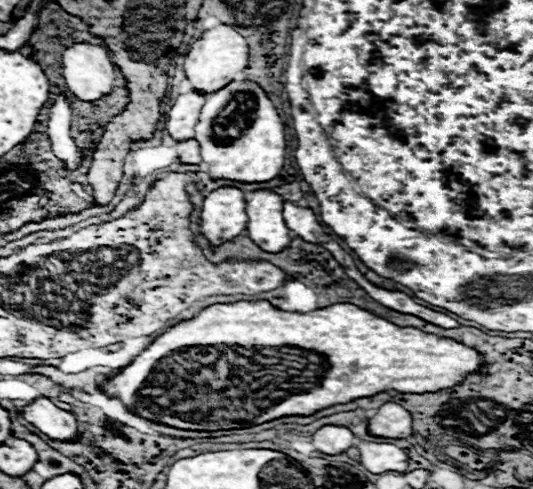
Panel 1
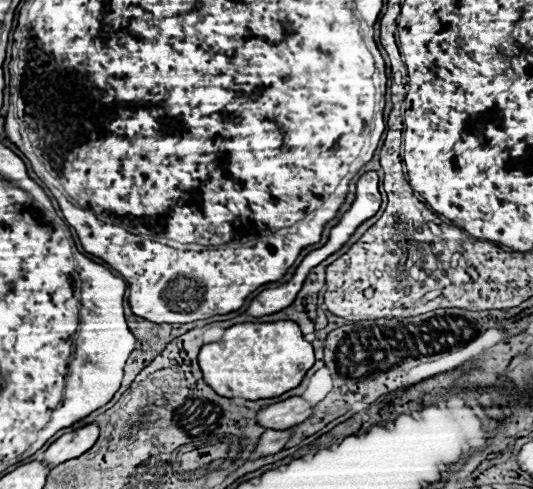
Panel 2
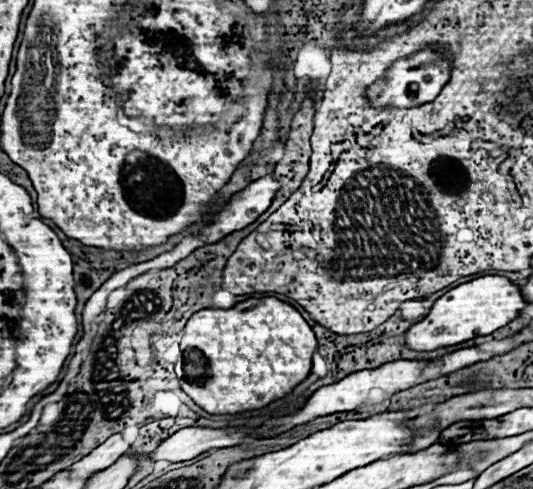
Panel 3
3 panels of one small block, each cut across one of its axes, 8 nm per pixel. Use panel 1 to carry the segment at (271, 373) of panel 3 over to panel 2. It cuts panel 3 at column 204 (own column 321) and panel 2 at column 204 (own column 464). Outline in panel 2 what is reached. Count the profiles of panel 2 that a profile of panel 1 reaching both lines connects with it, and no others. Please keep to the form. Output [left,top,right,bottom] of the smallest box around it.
[198,320,314,400]

